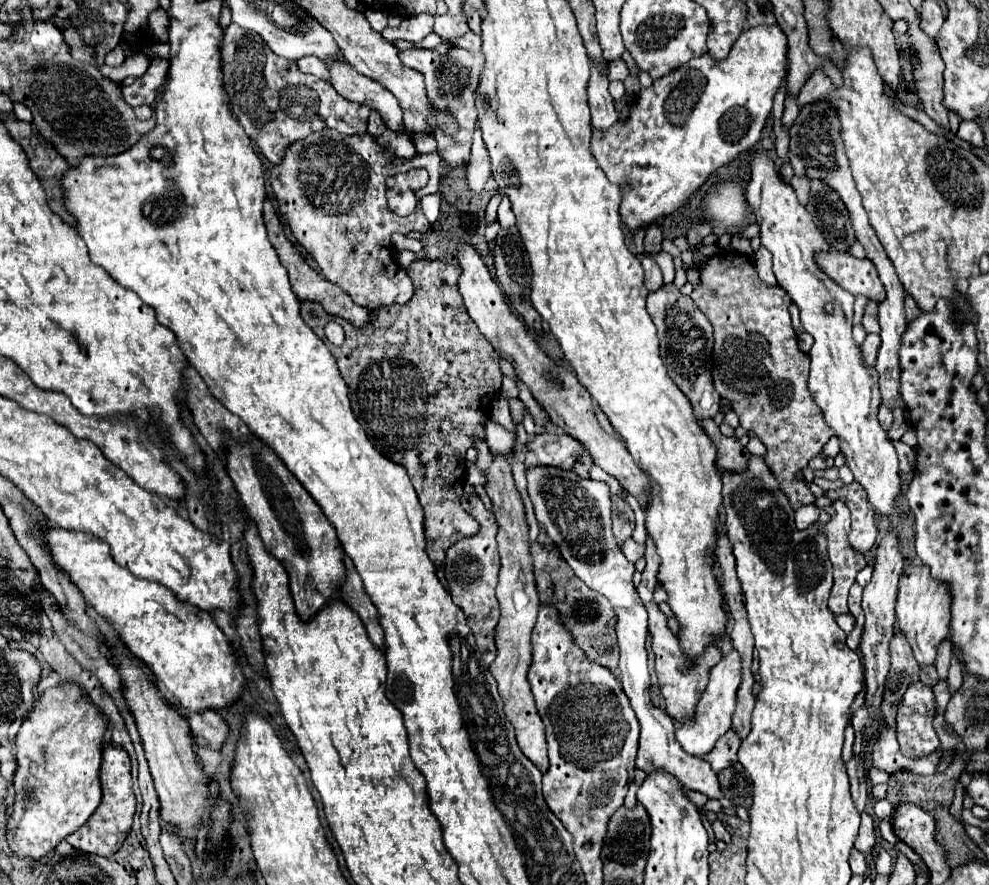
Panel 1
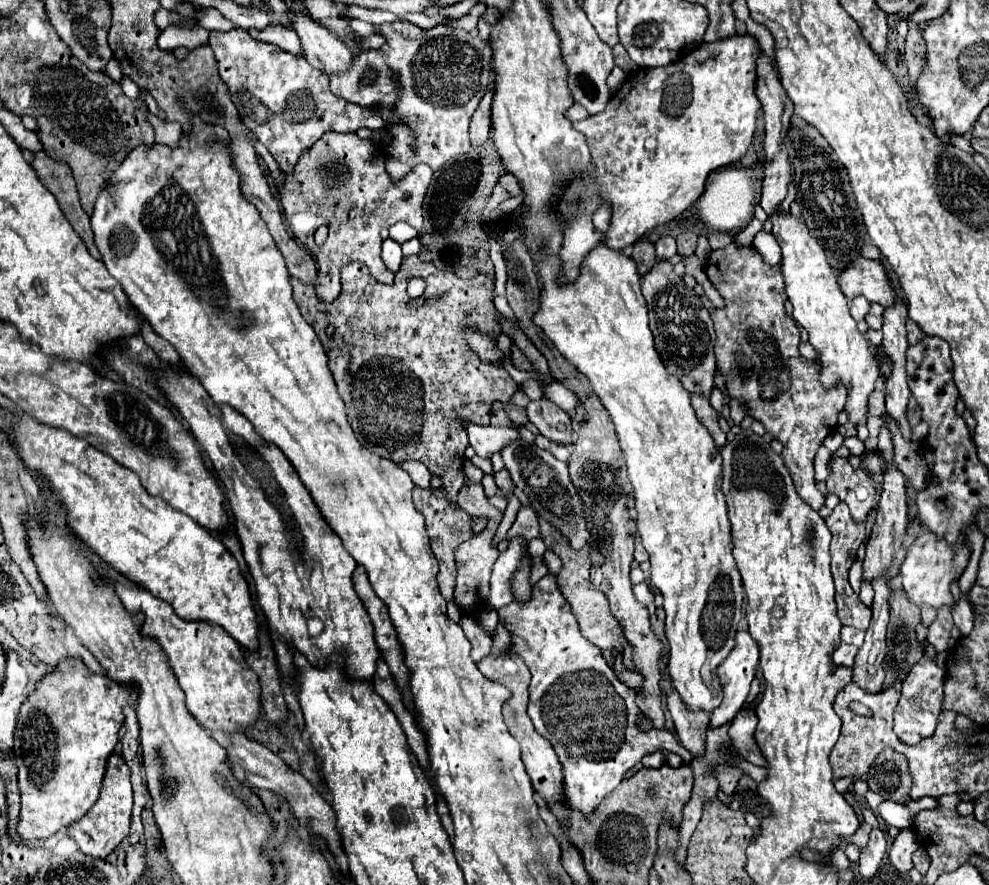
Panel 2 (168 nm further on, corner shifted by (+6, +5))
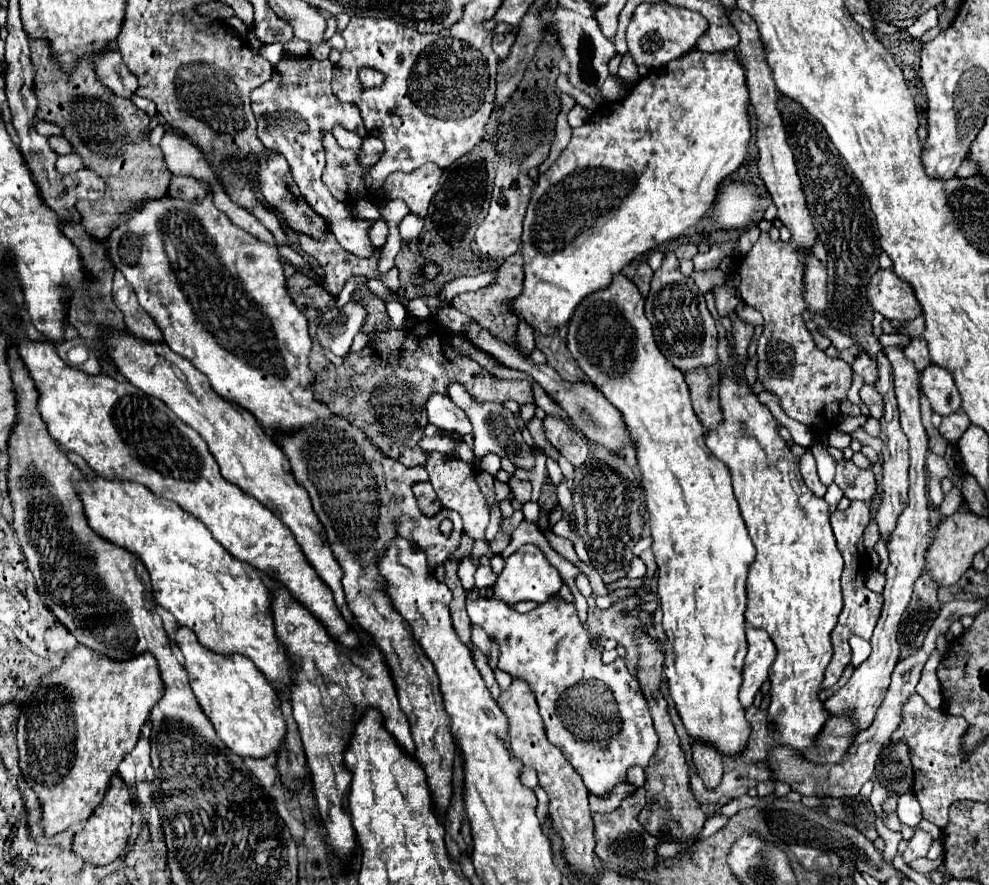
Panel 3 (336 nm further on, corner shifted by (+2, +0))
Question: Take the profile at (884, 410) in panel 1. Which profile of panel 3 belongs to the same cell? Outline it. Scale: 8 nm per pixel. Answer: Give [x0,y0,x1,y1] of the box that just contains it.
[859,385,883,419]

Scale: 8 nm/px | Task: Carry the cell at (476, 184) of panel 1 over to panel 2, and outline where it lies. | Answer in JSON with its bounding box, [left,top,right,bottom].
[469,86,493,146]

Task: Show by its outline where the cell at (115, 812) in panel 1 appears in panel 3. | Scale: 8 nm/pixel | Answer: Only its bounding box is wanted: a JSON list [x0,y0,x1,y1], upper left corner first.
[73,777,133,865]

